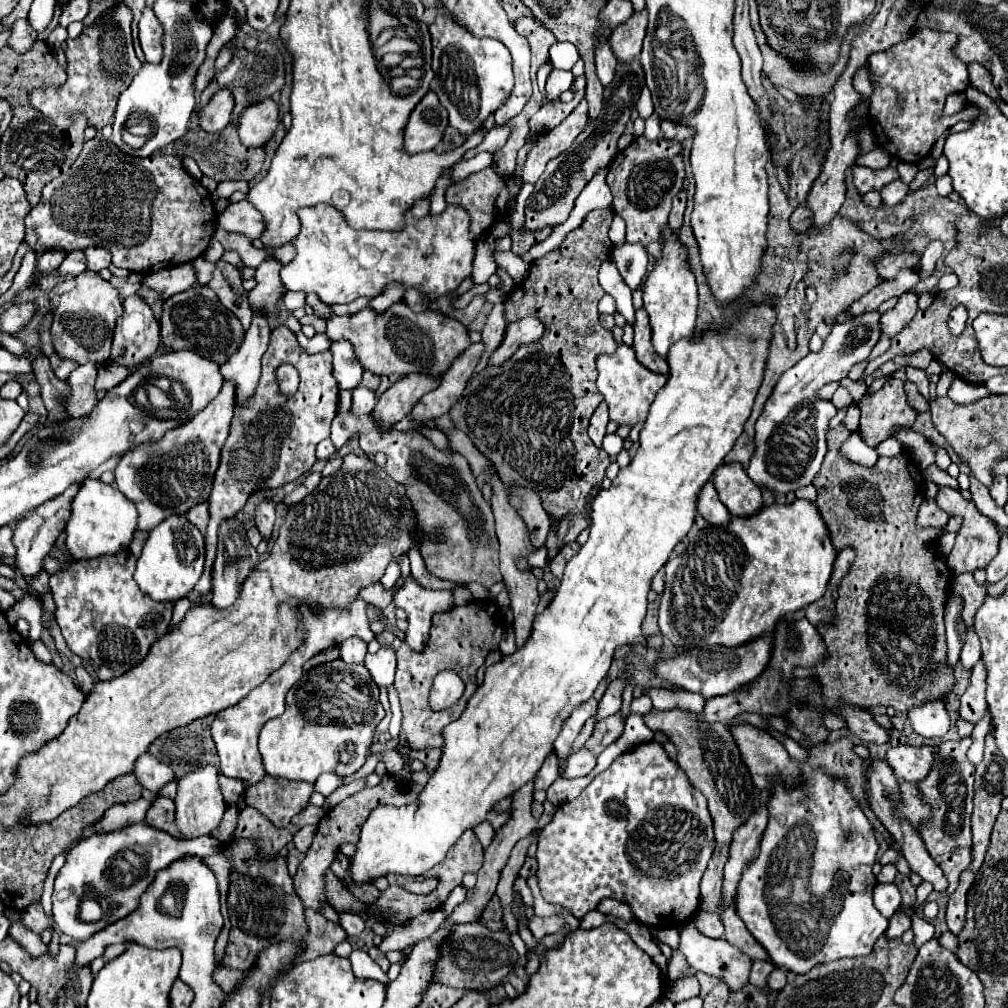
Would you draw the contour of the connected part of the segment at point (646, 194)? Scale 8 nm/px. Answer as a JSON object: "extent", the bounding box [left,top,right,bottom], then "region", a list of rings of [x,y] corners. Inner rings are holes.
{"extent":[607,136,685,244],"region":[[[645,136],[635,138],[625,150],[621,150],[609,166],[607,184],[613,192],[613,210],[627,224],[627,242],[651,244],[661,242],[661,230],[667,226],[671,200],[683,188],[685,164],[683,146],[665,138],[647,140]]]}

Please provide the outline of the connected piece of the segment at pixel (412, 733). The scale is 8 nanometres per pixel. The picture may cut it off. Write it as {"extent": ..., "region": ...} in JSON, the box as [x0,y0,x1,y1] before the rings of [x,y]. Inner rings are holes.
{"extent":[395,602,503,750],"region":[[[473,602],[469,608],[465,608],[463,614],[457,616],[457,606],[449,612],[435,614],[429,642],[423,646],[423,650],[413,652],[405,642],[397,650],[397,672],[395,672],[395,688],[401,698],[402,722],[401,731],[407,734],[407,742],[413,750],[421,748],[441,748],[443,746],[443,728],[459,718],[467,706],[467,700],[477,690],[475,672],[479,666],[483,666],[487,654],[495,650],[503,636],[503,620],[499,614],[499,608],[495,602]],[[441,670],[453,670],[461,676],[465,682],[465,692],[459,698],[457,704],[435,712],[429,706],[429,692],[431,682]]]}

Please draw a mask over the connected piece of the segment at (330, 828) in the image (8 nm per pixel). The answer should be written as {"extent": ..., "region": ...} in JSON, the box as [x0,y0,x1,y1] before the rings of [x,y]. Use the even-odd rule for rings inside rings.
{"extent":[293,774,417,910],"region":[[[385,774],[383,780],[375,787],[365,787],[355,796],[348,797],[341,804],[337,804],[335,808],[331,808],[329,812],[325,812],[325,816],[319,822],[319,830],[315,832],[313,844],[307,850],[307,856],[301,862],[301,866],[299,866],[299,870],[297,870],[295,878],[293,878],[295,892],[299,894],[303,906],[309,906],[309,908],[317,910],[327,902],[327,898],[325,898],[325,872],[329,870],[331,862],[335,860],[335,856],[337,856],[337,852],[339,852],[339,848],[343,844],[347,844],[347,842],[357,844],[361,826],[375,808],[383,805],[399,807],[403,806],[403,804],[415,804],[415,802],[417,802],[417,794],[409,788],[407,782],[399,780],[393,774]]]}

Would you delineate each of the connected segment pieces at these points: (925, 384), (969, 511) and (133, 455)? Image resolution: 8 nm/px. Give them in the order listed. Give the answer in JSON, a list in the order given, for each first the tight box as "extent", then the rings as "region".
[{"extent":[905,366,929,400],"region":[[[907,366],[907,368],[905,368],[905,372],[907,372],[907,380],[909,380],[909,382],[913,382],[913,384],[917,386],[919,394],[921,394],[923,398],[927,398],[927,400],[929,400],[929,380],[927,380],[925,372],[923,372],[923,370],[919,370],[919,368],[911,368],[911,366]]]},{"extent":[937,488,999,574],"region":[[[939,488],[939,492],[937,492],[937,506],[943,508],[943,510],[947,510],[953,516],[955,514],[961,514],[963,516],[963,526],[959,528],[955,548],[947,556],[947,566],[953,570],[953,574],[985,570],[987,564],[999,552],[999,534],[997,534],[995,524],[977,510],[972,500],[966,500],[957,490],[953,490],[953,488]]]},{"extent":[115,382,235,530],"region":[[[223,382],[219,396],[185,424],[169,430],[157,442],[145,442],[129,450],[115,468],[117,488],[139,508],[139,530],[153,530],[173,514],[183,514],[195,504],[207,502],[213,476],[219,466],[219,452],[229,434],[235,406],[235,384]]]}]

